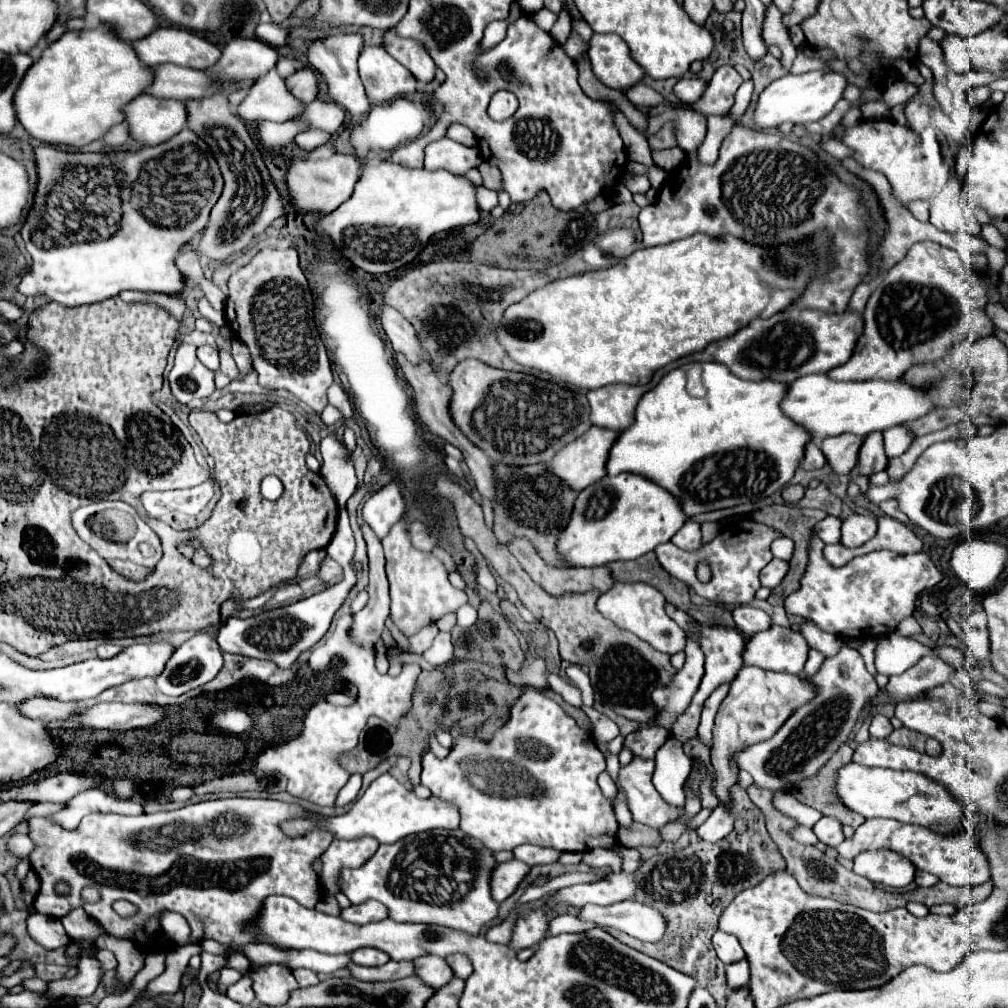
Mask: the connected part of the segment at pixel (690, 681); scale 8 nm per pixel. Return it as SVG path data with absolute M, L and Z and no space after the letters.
M688 639L686 645L686 663L684 667L672 677L666 687L656 687L652 691L652 703L656 707L656 717L652 717L652 725L664 725L672 733L672 725L676 717L688 709L696 687L704 675L704 655L694 639Z

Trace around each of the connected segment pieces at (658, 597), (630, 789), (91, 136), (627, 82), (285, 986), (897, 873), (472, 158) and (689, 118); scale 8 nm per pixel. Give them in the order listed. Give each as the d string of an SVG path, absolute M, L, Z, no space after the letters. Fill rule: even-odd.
M616 583L610 591L602 593L598 599L598 611L610 619L616 627L626 629L634 635L638 635L642 641L650 643L654 649L674 655L684 649L686 645L686 633L672 621L666 613L666 597L660 593L660 589L648 585L648 583Z
M632 759L630 765L620 769L620 785L630 801L630 811L634 821L650 827L662 827L666 821L680 815L682 809L668 805L652 785L654 761L652 759Z
M106 25L98 29L80 29L68 31L58 41L50 43L40 59L28 69L22 77L16 93L14 93L14 111L16 119L22 127L40 143L46 145L70 145L70 147L84 147L96 139L102 139L104 133L112 127L122 123L122 107L130 103L136 95L140 95L148 83L152 81L152 69L146 67L130 47L116 37Z
M592 35L588 57L594 75L610 89L628 89L642 81L644 71L632 61L628 45L616 35Z
M252 965L248 969L248 977L252 979L256 999L264 1005L284 1005L288 1001L290 991L298 987L292 970L286 970L280 965Z
M872 849L872 853L858 853L854 859L854 871L886 887L906 887L914 881L916 875L912 861L904 861L900 853L890 853L890 849Z
M448 137L438 139L426 147L426 169L448 169L450 173L464 175L468 169L482 163L482 153L476 147L460 145Z
M670 109L668 119L676 123L678 145L686 153L694 153L706 133L706 119L690 109Z

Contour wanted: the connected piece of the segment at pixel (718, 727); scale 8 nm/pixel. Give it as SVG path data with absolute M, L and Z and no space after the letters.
M742 667L736 679L730 683L730 693L720 705L714 725L714 745L712 745L712 767L716 771L716 795L728 801L728 789L736 783L738 769L732 765L732 755L744 745L764 741L780 729L780 725L790 717L790 713L804 705L812 697L812 685L800 675L764 671L760 667Z

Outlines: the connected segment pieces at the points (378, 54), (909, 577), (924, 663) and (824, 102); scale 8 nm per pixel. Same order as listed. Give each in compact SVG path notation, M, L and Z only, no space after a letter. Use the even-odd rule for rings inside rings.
M366 45L362 49L358 71L372 105L406 97L416 91L414 75L380 45Z
M814 535L808 571L800 581L800 589L786 597L784 609L786 613L808 617L826 633L842 639L868 639L870 635L882 637L894 631L904 617L912 615L918 593L944 579L944 573L924 551L894 557L892 551L872 551L836 569L822 559L824 546L824 542Z
M922 657L916 665L906 669L902 675L890 677L886 691L892 695L894 701L900 699L900 695L918 695L926 689L932 689L936 685L942 685L954 669L946 665L940 657Z
M810 71L802 75L788 73L786 77L780 77L774 83L770 83L760 93L752 113L754 125L756 129L774 129L774 127L780 127L782 123L806 125L806 123L818 121L834 109L838 99L842 99L842 91L846 85L848 85L846 79L836 71Z

